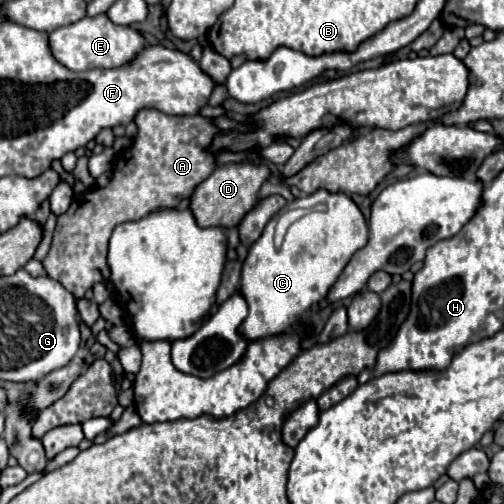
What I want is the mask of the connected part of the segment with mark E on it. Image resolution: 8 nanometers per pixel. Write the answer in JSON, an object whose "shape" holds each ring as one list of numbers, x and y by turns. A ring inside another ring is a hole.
{"shape":[[106,14,94,18,86,16,76,24,58,28,50,34,50,48,54,58,74,72,92,70,92,68,120,68,132,62,144,50,144,46,146,46,146,38,138,30,130,26,116,26,108,20]]}

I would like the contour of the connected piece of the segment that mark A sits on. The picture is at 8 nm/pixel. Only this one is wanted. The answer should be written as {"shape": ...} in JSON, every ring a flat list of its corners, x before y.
{"shape":[[146,108,146,110,138,112,136,124,138,124,138,134,134,138,134,144,128,150,128,154,118,154,110,184,106,188,94,188,82,196,74,196,68,212,58,216,58,220,56,220,52,248,42,264,46,268,46,274,50,278,58,280,70,294,74,294,74,298,82,298,86,294,86,290,92,288,92,284,106,282,106,278,108,278,108,266,106,266,108,240,110,240,112,230,118,224,138,220,160,208,174,208,174,198,178,198,178,200,190,198,194,188,200,182,204,182,214,170,216,154,212,154,208,150,208,146,210,146,214,134,220,132,220,128,216,128,210,118,204,118,200,114,168,116,160,110]]}

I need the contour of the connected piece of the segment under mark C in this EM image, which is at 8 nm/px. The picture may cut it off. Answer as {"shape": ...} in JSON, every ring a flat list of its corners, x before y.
{"shape":[[318,190,310,196,296,198,284,210,288,210,290,206,316,206,318,202,324,204,326,210,308,214,308,218,318,218,316,234,310,232,310,236,304,238,302,234,300,238,300,234,296,236,294,224,294,228,290,226,290,230,286,232,284,244,276,248,274,226,280,218,280,214,276,214,266,224,262,236,250,246,240,274,240,294,248,304,248,316,240,324,240,334,246,340,264,340,268,336,278,336,280,332,292,332,300,318,314,304,320,304,326,298,354,252,364,248,364,244,368,242,368,226,362,212,352,202,352,198,342,192,330,194,326,190]]}

